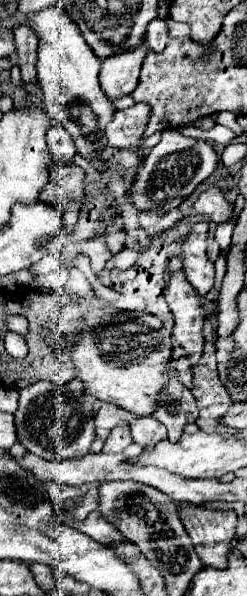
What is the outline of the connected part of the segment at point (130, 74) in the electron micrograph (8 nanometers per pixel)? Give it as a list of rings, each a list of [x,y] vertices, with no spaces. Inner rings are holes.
[[[142,44],[142,48],[136,48],[134,52],[122,52],[118,56],[110,56],[102,62],[100,68],[100,86],[110,102],[116,102],[122,96],[128,96],[134,92],[138,84],[138,74],[142,60],[148,52],[148,46]]]

